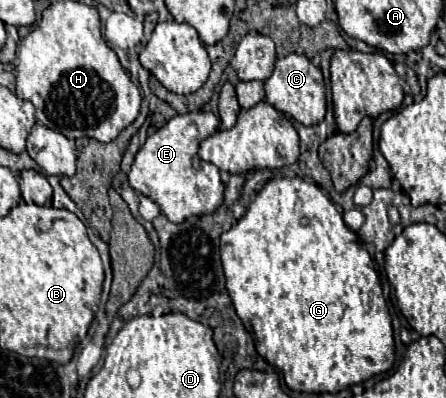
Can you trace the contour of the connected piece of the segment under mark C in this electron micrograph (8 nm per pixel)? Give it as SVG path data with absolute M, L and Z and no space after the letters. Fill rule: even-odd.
M288 54L276 60L272 76L264 82L266 88L266 102L272 104L282 114L298 120L304 126L314 126L324 120L326 114L326 88L320 68L316 68L306 56Z

